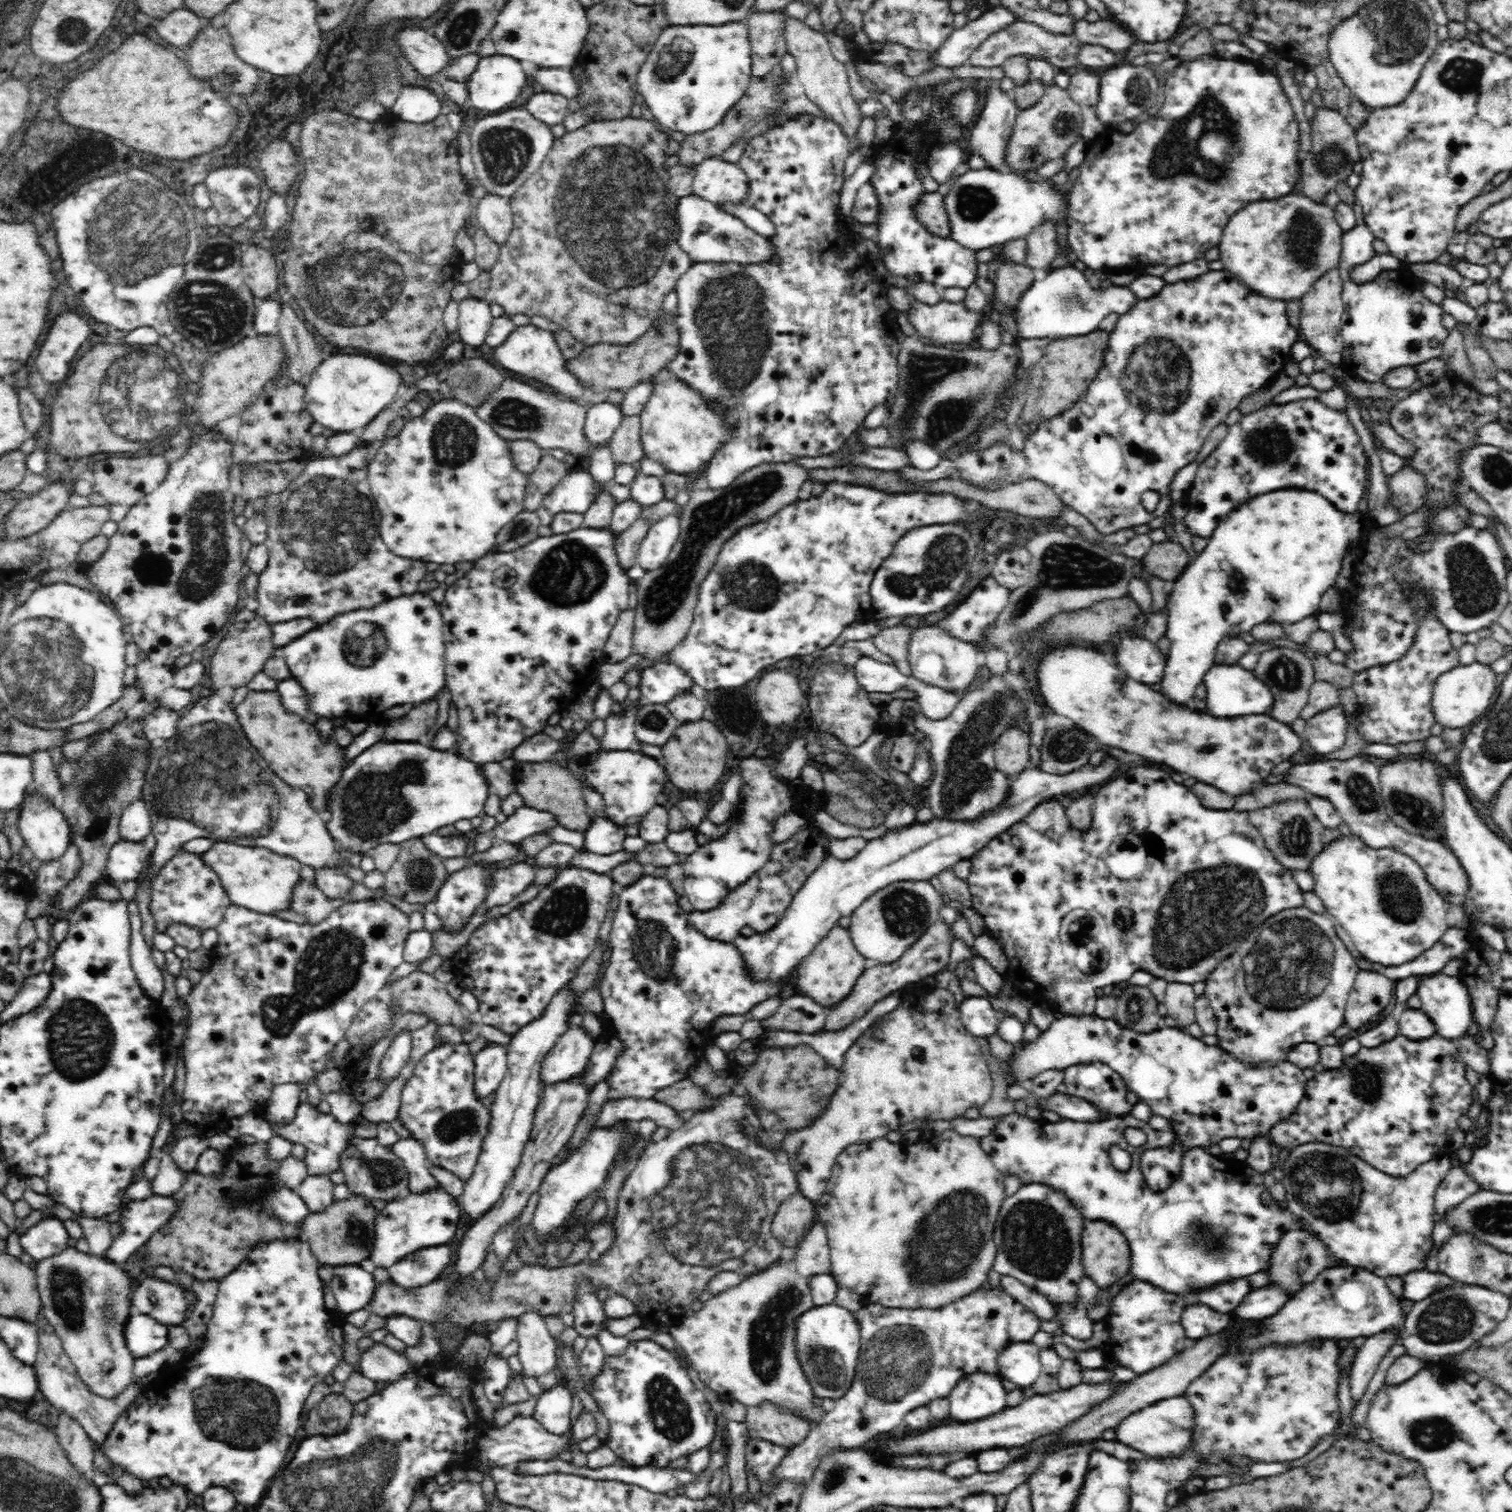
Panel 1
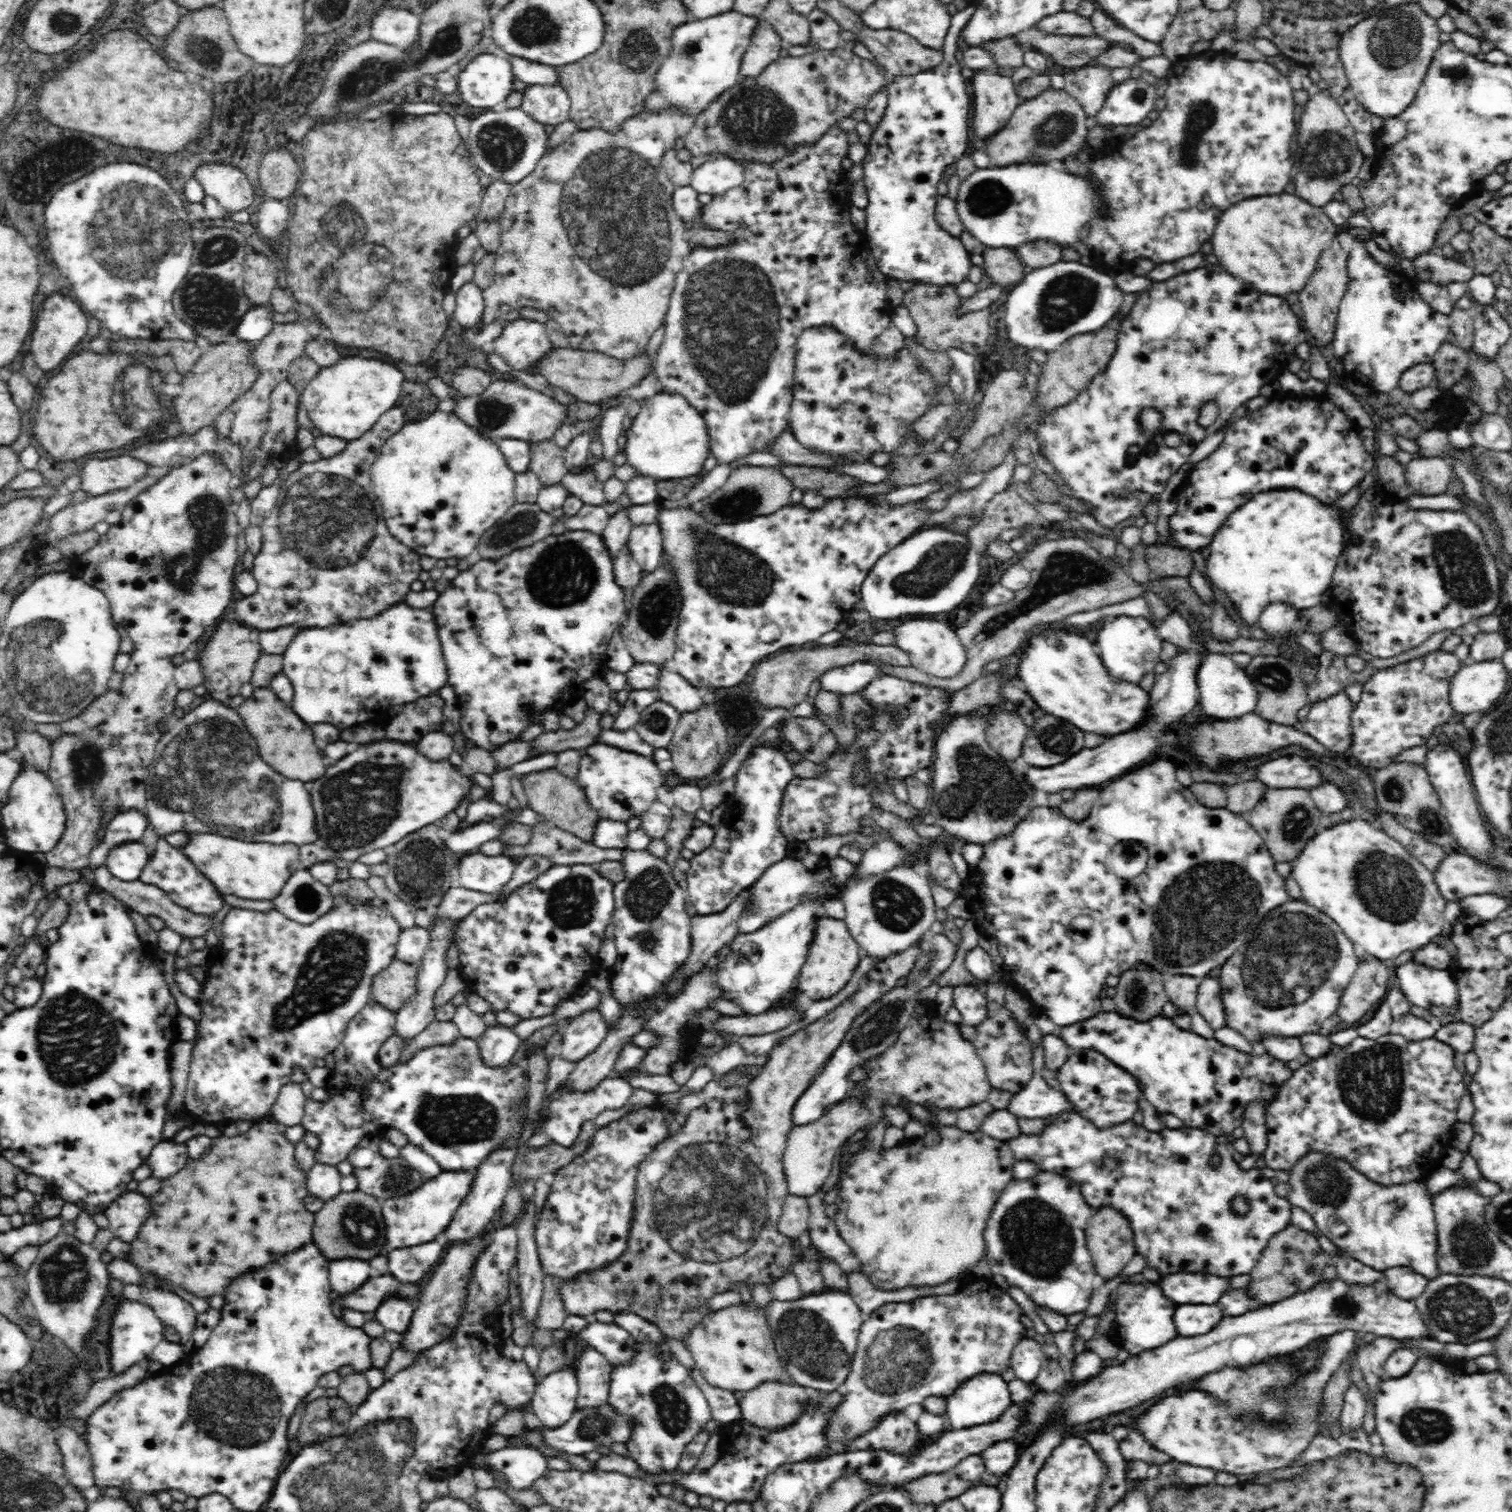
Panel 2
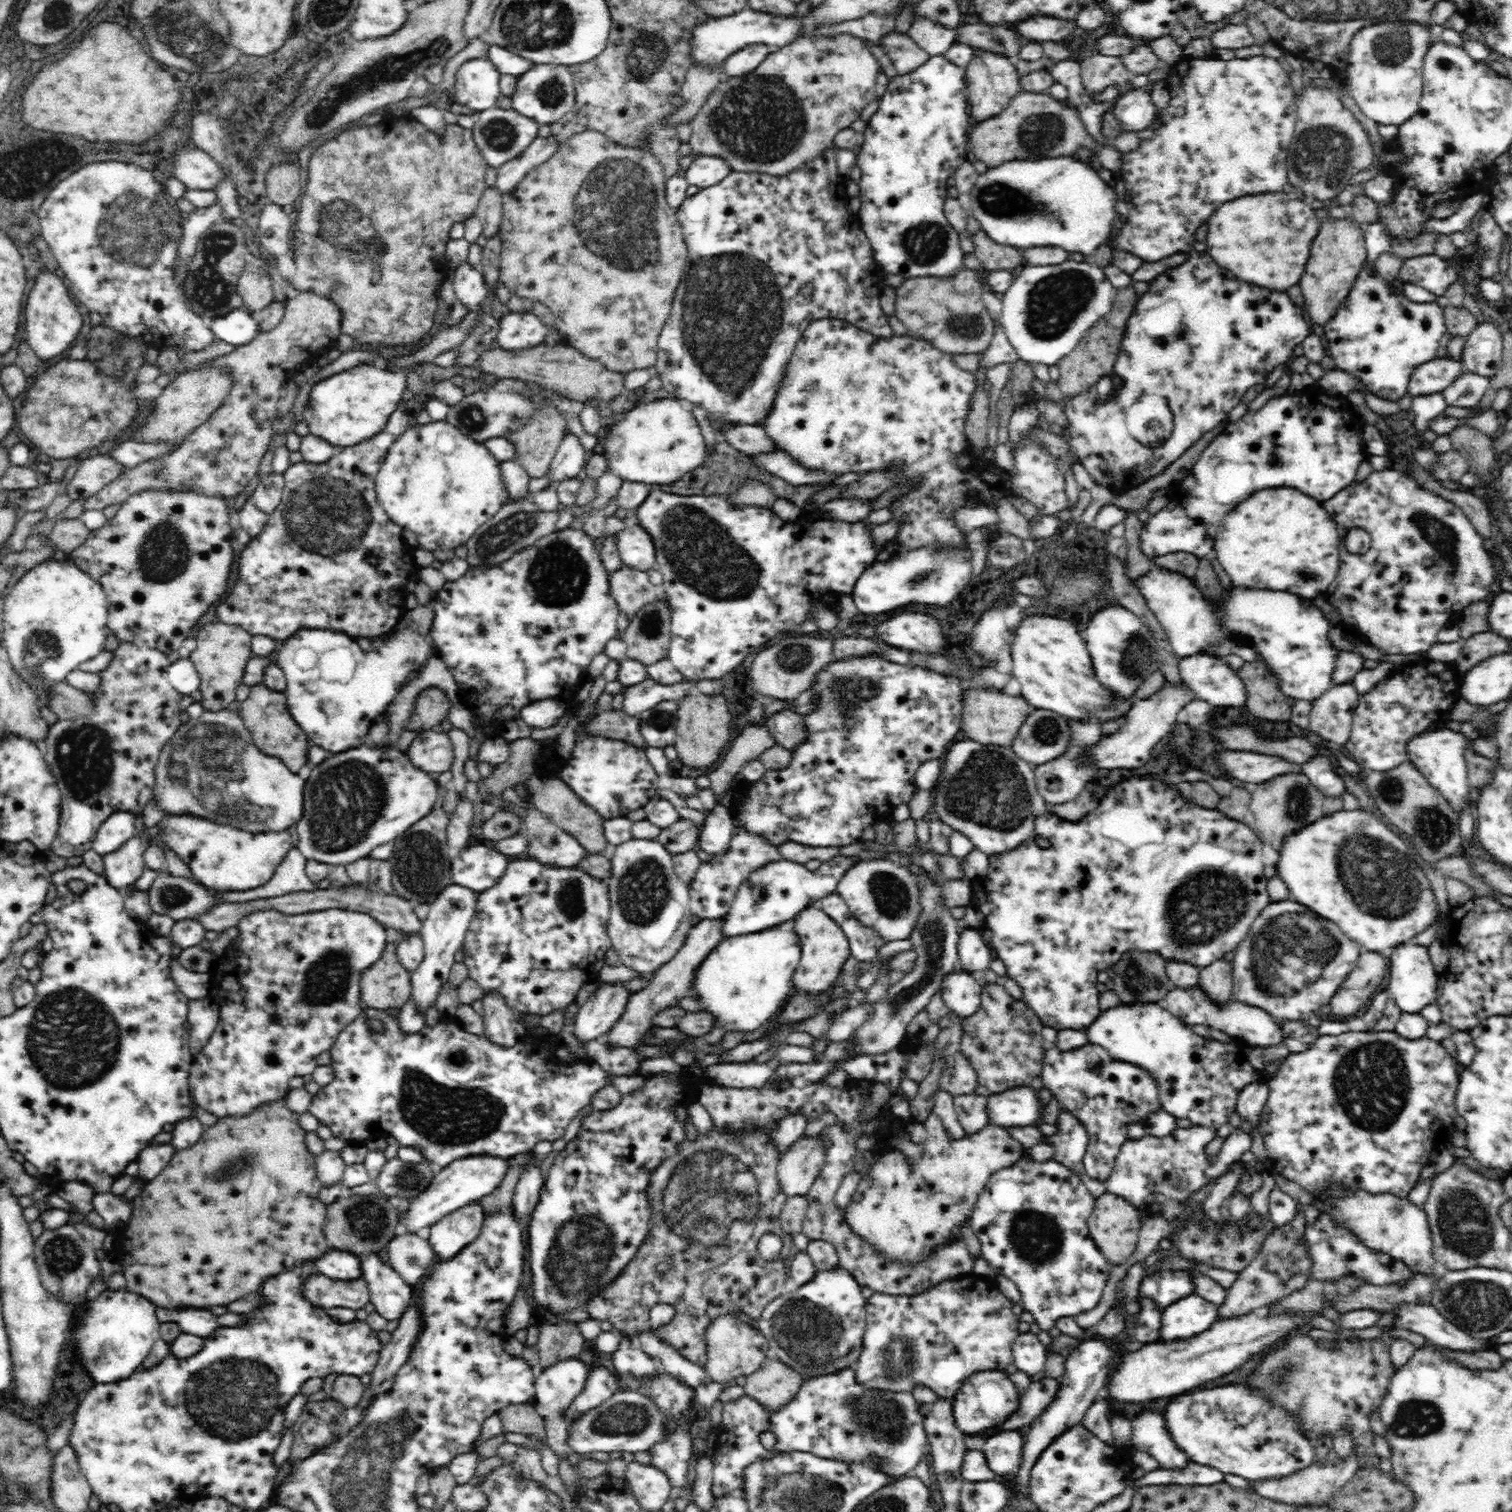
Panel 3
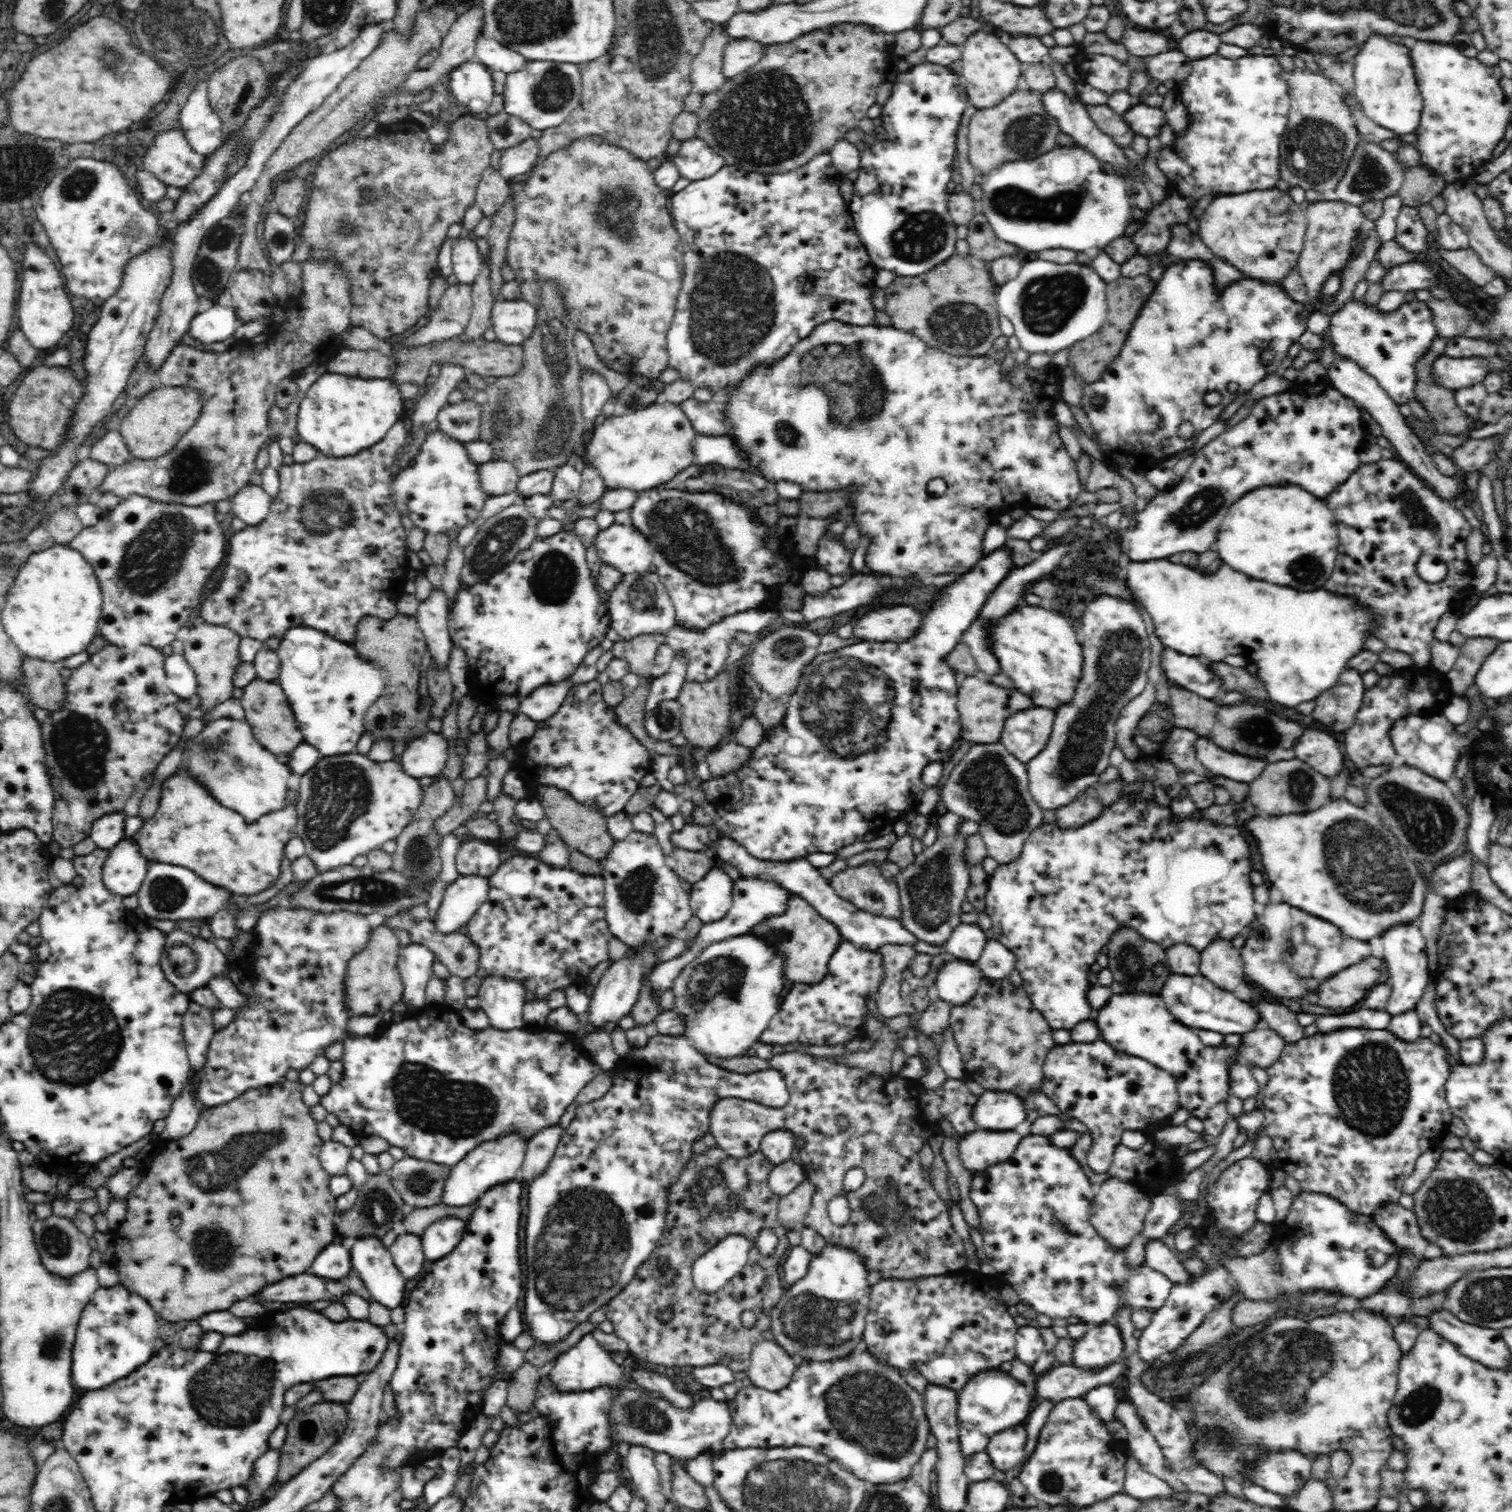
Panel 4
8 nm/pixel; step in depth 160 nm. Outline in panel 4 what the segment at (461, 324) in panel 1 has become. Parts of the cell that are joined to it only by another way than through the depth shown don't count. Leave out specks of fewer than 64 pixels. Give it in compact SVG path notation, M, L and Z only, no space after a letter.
M455 238L452 248L453 273L462 283L473 283L478 276L482 256L472 238Z

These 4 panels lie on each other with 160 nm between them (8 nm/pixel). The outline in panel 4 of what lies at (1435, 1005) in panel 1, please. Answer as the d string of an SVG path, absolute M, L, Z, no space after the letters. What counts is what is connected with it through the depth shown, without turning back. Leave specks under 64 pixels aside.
M1414 921L1388 927L1379 938L1382 941L1382 948L1384 948L1382 959L1386 960L1386 964L1388 964L1388 982L1392 987L1392 994L1388 999L1385 1011L1393 1017L1414 1010L1426 990L1430 971L1427 969L1425 938Z

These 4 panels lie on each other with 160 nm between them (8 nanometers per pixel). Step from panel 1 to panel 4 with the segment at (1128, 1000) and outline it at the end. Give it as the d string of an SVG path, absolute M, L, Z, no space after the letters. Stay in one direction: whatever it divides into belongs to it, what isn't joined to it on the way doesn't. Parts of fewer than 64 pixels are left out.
M1118 927L1113 930L1104 946L1104 953L1108 956L1107 970L1113 974L1113 980L1127 986L1128 991L1146 991L1158 995L1171 972L1165 948L1144 937L1134 927Z

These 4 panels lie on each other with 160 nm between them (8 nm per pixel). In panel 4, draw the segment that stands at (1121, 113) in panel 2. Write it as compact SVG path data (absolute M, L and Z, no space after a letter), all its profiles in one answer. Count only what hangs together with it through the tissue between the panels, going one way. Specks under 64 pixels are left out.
M1145 103L1132 106L1123 118L1137 136L1147 139L1160 137L1164 129L1163 125L1167 124L1165 113L1161 109L1152 108Z

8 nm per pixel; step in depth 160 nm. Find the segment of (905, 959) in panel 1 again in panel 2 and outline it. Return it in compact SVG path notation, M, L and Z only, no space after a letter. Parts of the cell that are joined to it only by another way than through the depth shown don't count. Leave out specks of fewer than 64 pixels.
M917 943L912 947L908 947L906 950L898 951L885 959L882 959L866 976L862 976L858 980L856 994L848 1000L844 1000L840 1006L831 1010L824 1018L816 1020L803 1028L796 1031L794 1034L787 1036L785 1039L778 1041L769 1052L768 1063L760 1068L760 1074L756 1076L755 1080L751 1082L749 1086L742 1086L739 1088L732 1088L722 1090L718 1097L707 1101L706 1104L692 1110L687 1116L682 1119L680 1129L671 1136L668 1141L662 1142L657 1148L650 1154L649 1158L640 1166L638 1172L638 1178L636 1178L636 1190L637 1190L637 1208L635 1209L632 1230L630 1230L630 1238L628 1238L628 1248L626 1248L625 1254L622 1254L616 1262L612 1262L606 1268L596 1270L596 1272L578 1274L574 1280L562 1280L558 1281L558 1289L560 1289L560 1295L564 1299L564 1308L571 1315L578 1315L587 1318L592 1318L595 1312L598 1310L608 1310L608 1312L635 1314L640 1318L644 1318L648 1322L656 1325L666 1337L672 1340L679 1340L686 1344L687 1339L691 1336L694 1326L698 1326L702 1322L702 1318L706 1314L713 1312L710 1308L710 1298L716 1296L716 1294L722 1294L722 1292L738 1292L742 1286L772 1286L776 1280L784 1278L786 1274L791 1272L791 1264L797 1259L799 1248L797 1240L795 1238L786 1237L782 1234L782 1231L778 1230L778 1221L782 1214L784 1202L788 1198L788 1189L786 1179L783 1177L782 1168L782 1155L785 1151L790 1132L793 1130L791 1111L796 1104L796 1100L810 1086L811 1082L815 1080L818 1070L828 1062L828 1058L832 1056L835 1048L840 1046L844 1033L848 1030L849 1024L853 1021L853 1018L864 1010L871 1002L877 1001L886 991L889 991L892 987L896 986L896 981L903 976L906 976L916 959L918 958L919 950L917 949Z

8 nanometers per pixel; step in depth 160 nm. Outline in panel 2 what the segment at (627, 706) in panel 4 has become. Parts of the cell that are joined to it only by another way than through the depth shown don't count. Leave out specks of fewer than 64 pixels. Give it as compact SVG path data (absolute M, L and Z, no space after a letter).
M588 708L585 718L576 724L572 730L559 729L554 732L546 731L529 741L531 746L529 754L532 757L546 753L557 754L568 749L586 749L590 745L598 743L603 729L603 714Z

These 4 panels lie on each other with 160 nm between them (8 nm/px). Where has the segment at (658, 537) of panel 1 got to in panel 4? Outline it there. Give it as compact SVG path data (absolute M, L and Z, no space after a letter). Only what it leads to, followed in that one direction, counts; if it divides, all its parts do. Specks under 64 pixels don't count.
M612 523L593 538L594 548L603 564L623 575L643 573L653 565L651 546L646 536L626 524Z

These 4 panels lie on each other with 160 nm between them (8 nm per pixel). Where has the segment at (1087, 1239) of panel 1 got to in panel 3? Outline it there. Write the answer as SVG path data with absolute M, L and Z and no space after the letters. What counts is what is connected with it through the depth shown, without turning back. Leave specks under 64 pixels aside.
M1104 1192L1102 1196L1096 1198L1095 1208L1087 1223L1094 1242L1102 1249L1102 1253L1106 1255L1110 1263L1120 1265L1129 1261L1129 1256L1136 1250L1139 1240L1139 1230L1141 1229L1140 1209L1118 1194Z

